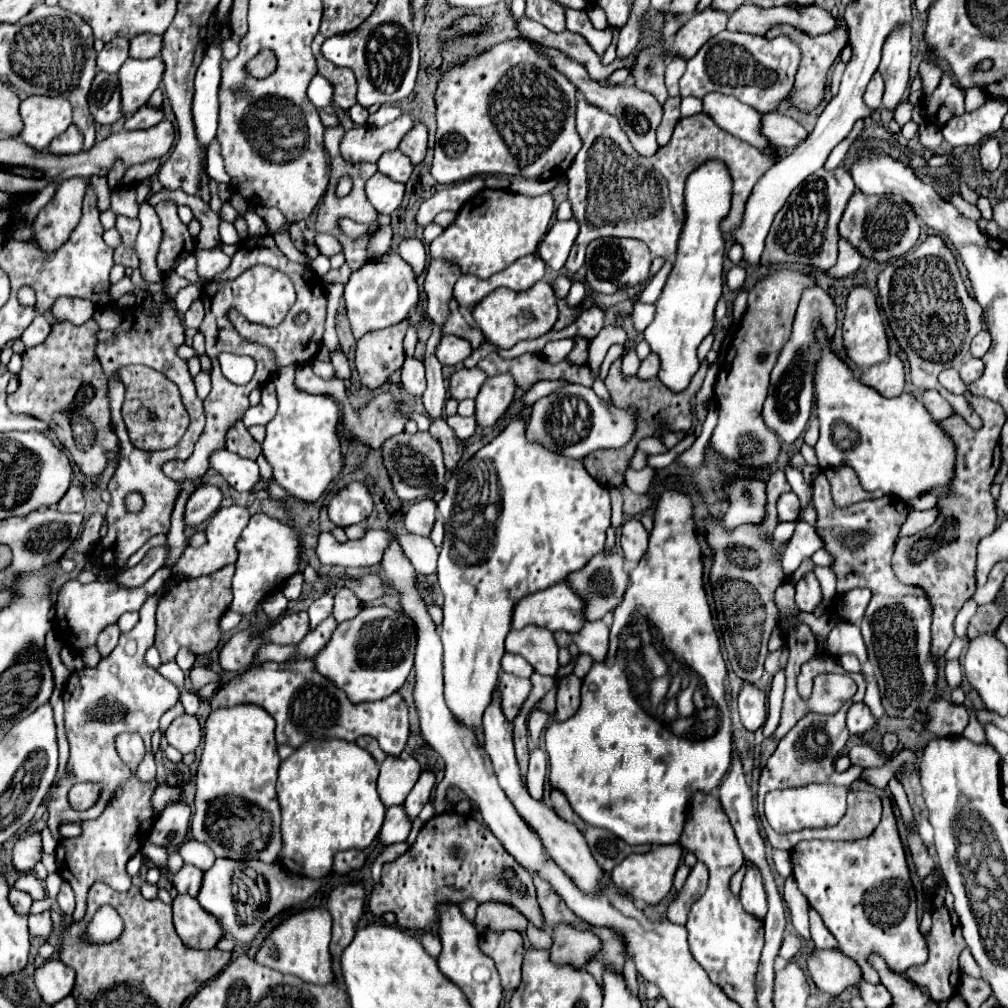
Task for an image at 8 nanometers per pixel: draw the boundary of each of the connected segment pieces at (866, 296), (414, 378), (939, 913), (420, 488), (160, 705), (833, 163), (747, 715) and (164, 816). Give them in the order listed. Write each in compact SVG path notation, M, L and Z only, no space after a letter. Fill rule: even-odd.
M866 286L852 288L852 292L848 294L848 300L846 300L846 318L844 318L842 330L844 330L846 352L858 366L862 366L862 368L874 366L874 364L888 358L890 348L888 348L888 338L886 338L882 314L876 304L876 296L870 288L866 288Z
M406 356L402 366L402 384L412 396L422 396L426 388L424 378L424 362L416 356Z
M942 882L940 884L940 890L934 894L934 910L932 910L932 928L930 932L924 936L926 944L928 944L928 960L924 964L918 964L918 966L912 966L908 968L906 976L918 984L918 986L924 986L928 988L928 994L936 1000L936 1002L946 1002L954 996L954 992L958 990L958 984L960 984L960 966L958 966L958 954L966 948L964 944L964 938L962 938L962 932L956 930L956 938L954 938L954 924L952 924L952 918L950 918L950 910L946 904L952 904L952 896L946 888L946 884Z
M400 432L396 436L390 436L382 448L382 460L388 470L388 476L392 480L392 488L400 500L416 502L422 498L432 498L446 482L444 464L442 464L442 448L440 442L430 432Z
M152 594L140 608L140 622L130 632L120 636L120 642L112 650L112 654L102 658L96 668L84 668L72 672L72 676L68 678L66 684L68 688L64 690L62 698L64 698L64 728L70 744L70 758L68 758L66 774L52 784L46 796L46 808L50 814L48 828L52 830L52 836L57 842L61 840L58 829L60 824L98 818L108 798L118 788L118 784L132 774L130 770L124 770L124 762L116 752L116 736L120 736L122 732L136 732L144 738L146 744L146 756L140 762L140 772L136 772L136 776L144 782L156 778L150 738L158 728L160 716L180 700L178 688L166 678L162 678L154 668L146 666L144 662L146 648L154 644L156 606L158 606L158 594ZM78 782L98 782L102 786L98 802L84 812L72 810L68 802L68 792Z
M863 119L858 120L854 124L852 131L847 136L847 138L840 142L830 153L828 160L826 160L826 164L824 165L824 168L826 170L833 170L842 163L850 146L856 140L855 138L857 138L857 136L861 133L863 127L864 127Z
M746 684L738 694L738 712L746 730L756 732L758 728L762 728L766 720L764 692L754 684Z
M176 802L176 804L168 806L156 818L148 840L152 844L164 846L164 848L180 846L186 840L186 836L188 836L190 816L192 816L192 810L190 810L190 806L186 802Z

